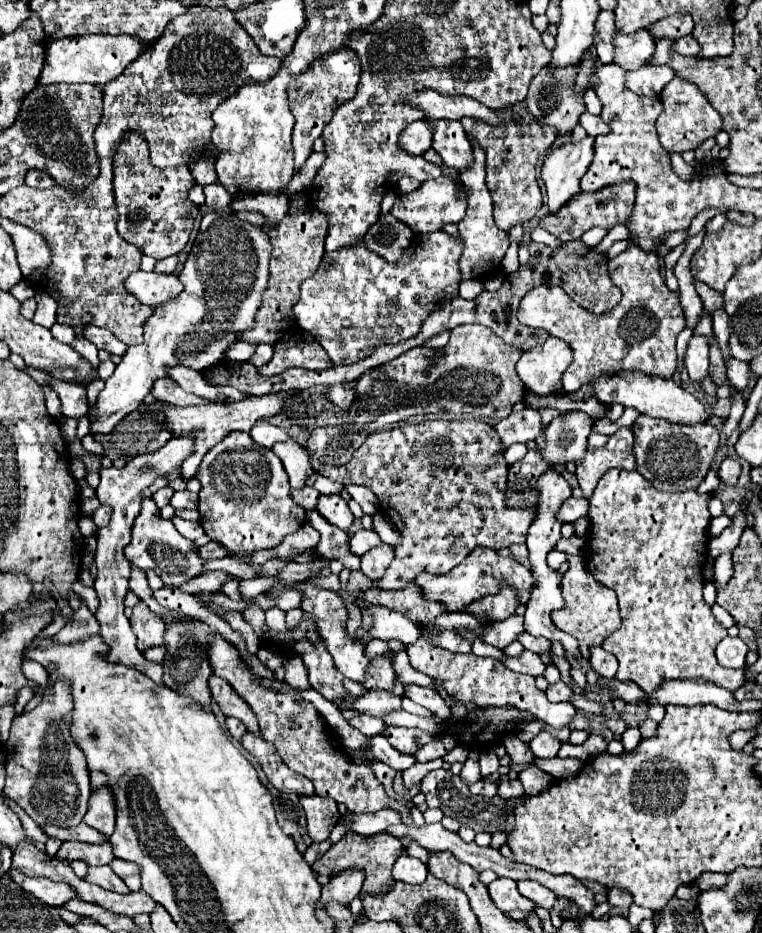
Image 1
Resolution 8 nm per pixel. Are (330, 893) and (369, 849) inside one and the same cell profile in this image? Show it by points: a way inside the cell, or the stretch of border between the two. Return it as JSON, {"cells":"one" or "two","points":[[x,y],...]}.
{"cells":"two","points":[[330,877],[336,876],[336,874],[342,872],[347,872],[348,870],[360,869],[365,874],[365,880],[361,892],[359,893],[359,896]]}

